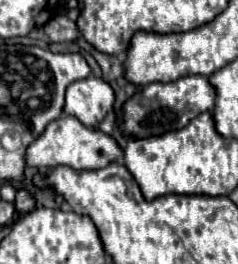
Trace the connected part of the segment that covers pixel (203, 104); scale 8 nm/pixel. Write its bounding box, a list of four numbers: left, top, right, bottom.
[121,74,215,138]

